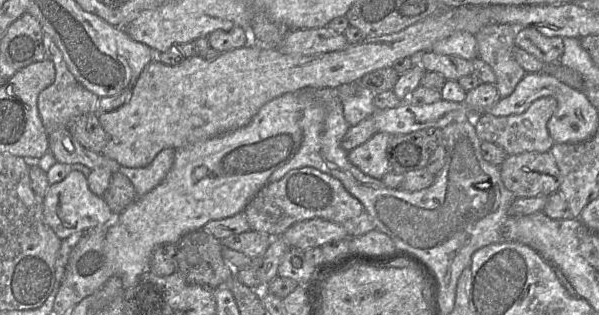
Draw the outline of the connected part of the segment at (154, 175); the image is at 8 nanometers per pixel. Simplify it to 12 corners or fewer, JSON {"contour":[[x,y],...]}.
{"contour":[[175,149],[161,150],[141,168],[122,167],[138,197],[170,171]]}

